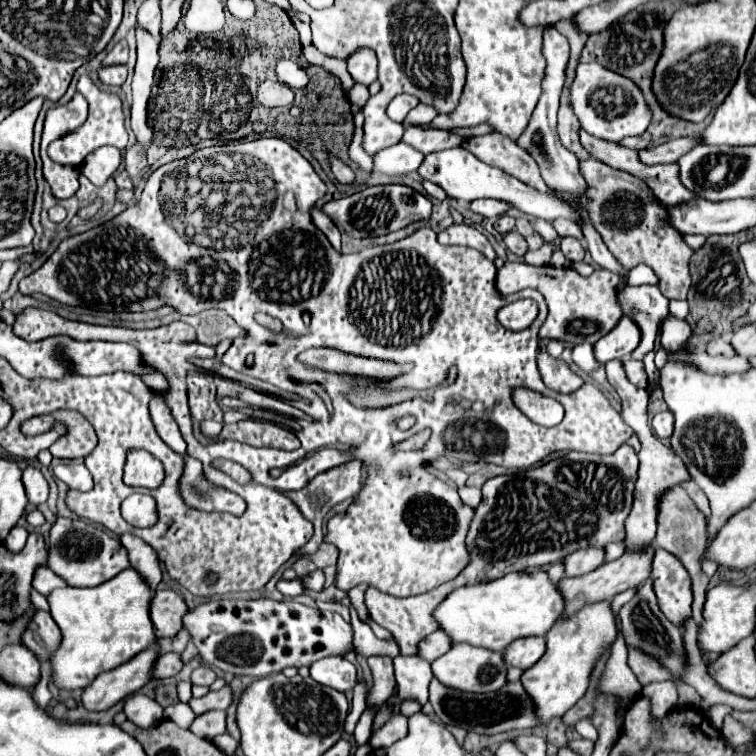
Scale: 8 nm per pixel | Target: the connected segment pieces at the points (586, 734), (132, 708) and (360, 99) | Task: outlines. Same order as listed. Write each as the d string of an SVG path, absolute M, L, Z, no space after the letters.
M584 717L584 719L580 719L578 723L576 723L576 727L574 727L578 733L580 733L580 737L584 737L584 739L590 739L590 741L596 741L596 727L592 725L592 721L588 719L588 717Z
M142 693L130 695L124 701L124 713L126 713L126 717L134 725L138 725L142 729L148 729L152 725L158 725L164 719L162 717L162 707L154 699L150 699L150 697L142 695Z
M356 83L354 87L352 87L352 91L350 91L350 97L352 97L352 101L358 105L358 107L362 107L368 99L370 99L370 93L368 93L368 87L366 85L360 85L360 83Z

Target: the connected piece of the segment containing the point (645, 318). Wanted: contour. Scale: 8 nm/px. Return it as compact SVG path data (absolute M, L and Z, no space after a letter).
M628 285L618 292L618 301L623 313L630 315L642 331L642 341L630 355L632 359L642 361L644 355L654 349L656 323L660 323L660 319L668 315L668 299L662 295L657 285Z

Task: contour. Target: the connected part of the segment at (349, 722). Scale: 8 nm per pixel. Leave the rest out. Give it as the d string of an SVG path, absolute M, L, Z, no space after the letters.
M362 679L360 685L356 685L356 689L354 689L352 711L350 711L348 719L346 719L346 729L344 729L344 731L346 731L348 735L354 733L354 725L356 725L356 721L360 719L360 715L362 715L364 709L366 709L366 681Z

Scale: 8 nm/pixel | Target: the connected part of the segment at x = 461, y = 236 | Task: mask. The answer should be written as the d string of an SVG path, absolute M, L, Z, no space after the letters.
M450 225L448 229L444 229L444 231L438 233L438 243L440 245L464 245L464 247L472 247L472 249L484 253L490 261L496 259L496 253L490 247L488 239L480 231L476 231L474 227L468 227L468 225Z

